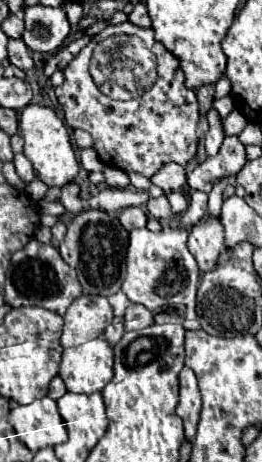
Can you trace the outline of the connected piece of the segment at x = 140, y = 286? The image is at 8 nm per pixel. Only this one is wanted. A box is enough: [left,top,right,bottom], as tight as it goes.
[121,227,199,311]

